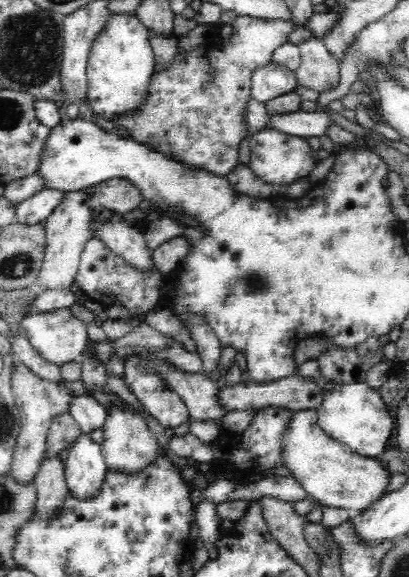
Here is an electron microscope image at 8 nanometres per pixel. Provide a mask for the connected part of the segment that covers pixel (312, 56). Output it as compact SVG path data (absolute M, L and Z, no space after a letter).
M309 38L298 46L300 49L300 63L294 72L296 84L313 89L320 96L329 90L334 90L340 83L340 62L328 50L324 40Z

